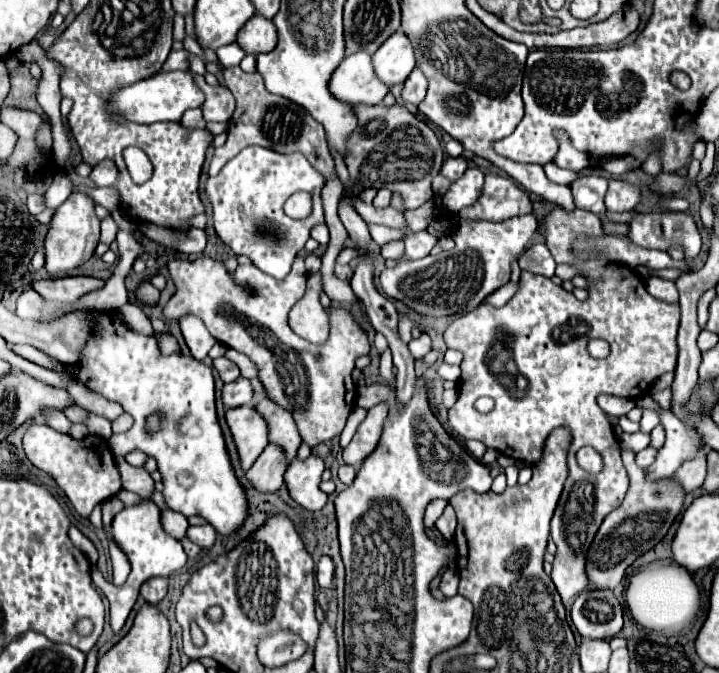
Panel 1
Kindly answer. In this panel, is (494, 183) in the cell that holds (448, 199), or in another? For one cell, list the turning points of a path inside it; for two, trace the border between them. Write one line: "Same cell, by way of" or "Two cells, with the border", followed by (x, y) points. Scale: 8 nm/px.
Two cells, with the border (459, 215), (460, 211), (464, 207), (474, 204), (477, 201), (477, 198), (479, 198), (481, 190), (483, 190), (483, 184), (485, 184), (485, 174)

